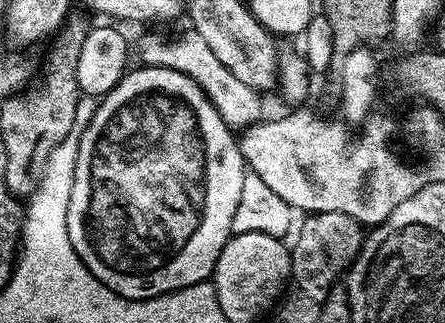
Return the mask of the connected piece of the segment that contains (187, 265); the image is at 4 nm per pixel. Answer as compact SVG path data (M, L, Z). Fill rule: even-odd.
M139 67L125 71L118 86L114 86L114 90L110 90L102 97L90 122L83 125L84 133L81 134L80 140L75 141L74 186L70 190L68 207L68 233L78 258L82 258L82 262L94 274L94 278L98 278L107 288L128 300L149 300L155 296L165 296L166 293L176 292L179 288L203 284L213 275L219 255L232 236L232 219L234 210L238 210L238 198L242 198L242 178L246 171L244 155L240 152L240 145L233 129L219 116L218 110L208 100L207 94L198 82L194 82L178 70ZM176 84L180 84L180 100L172 97L176 92Z

